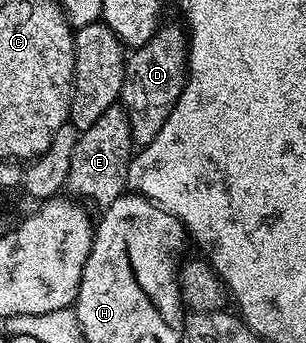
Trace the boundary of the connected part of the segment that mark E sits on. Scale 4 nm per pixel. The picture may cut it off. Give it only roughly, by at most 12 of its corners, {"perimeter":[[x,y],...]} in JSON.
{"perimeter":[[126,108],[79,134],[65,190],[104,209],[127,190]]}

